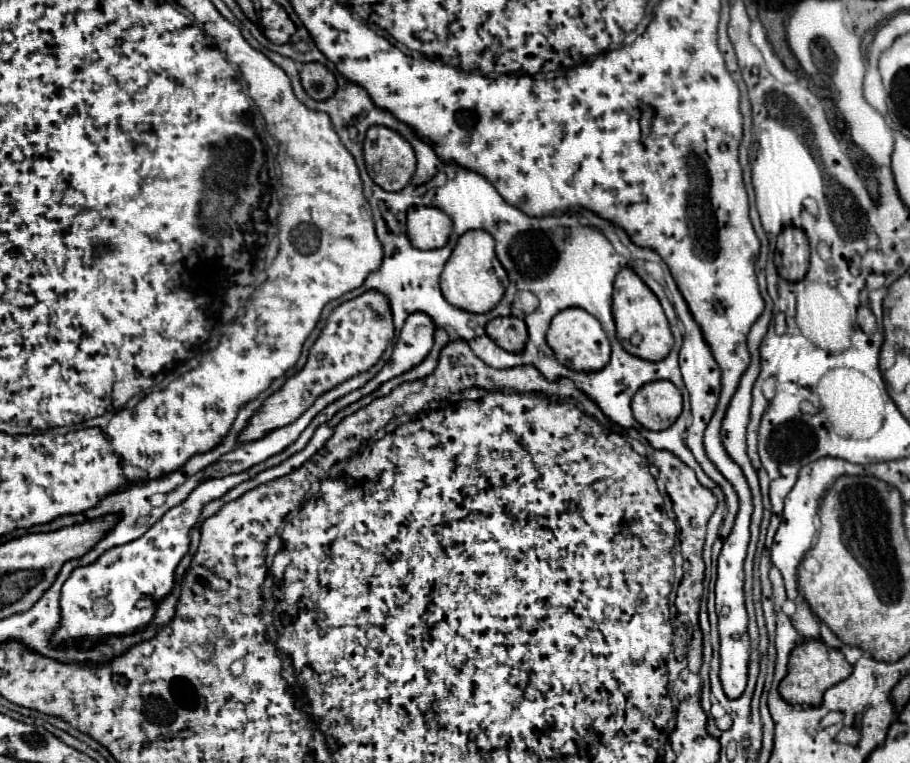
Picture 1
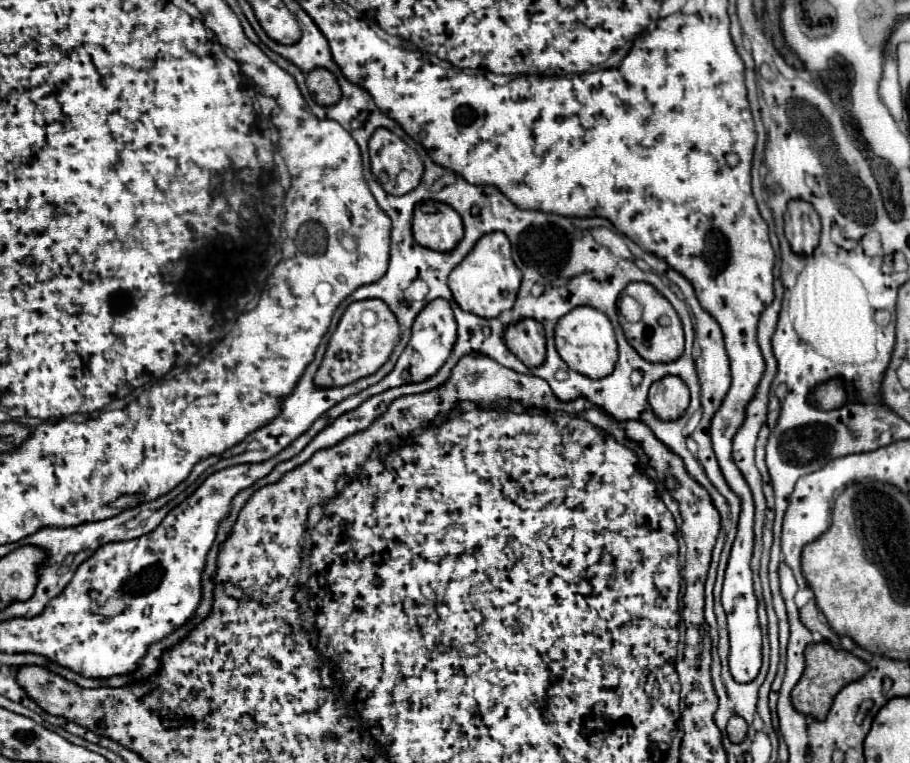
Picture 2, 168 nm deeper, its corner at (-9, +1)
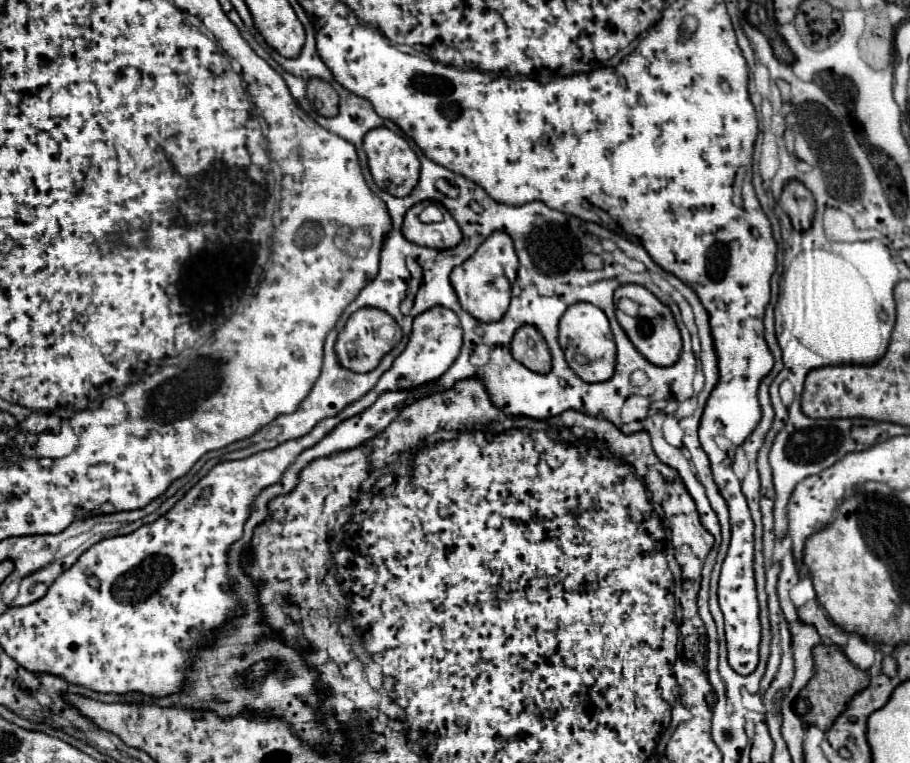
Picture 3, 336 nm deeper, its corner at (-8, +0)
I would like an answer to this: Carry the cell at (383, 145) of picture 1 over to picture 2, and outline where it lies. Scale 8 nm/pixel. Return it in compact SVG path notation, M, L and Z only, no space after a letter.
M377 128L369 140L371 170L377 182L395 196L411 192L423 176L423 160L397 134Z

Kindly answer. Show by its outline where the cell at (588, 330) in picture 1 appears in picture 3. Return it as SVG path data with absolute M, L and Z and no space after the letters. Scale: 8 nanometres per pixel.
M574 303L566 309L560 319L560 347L566 355L570 369L586 383L608 381L614 375L616 365L616 345L614 335L610 331L610 323L606 315L592 303Z

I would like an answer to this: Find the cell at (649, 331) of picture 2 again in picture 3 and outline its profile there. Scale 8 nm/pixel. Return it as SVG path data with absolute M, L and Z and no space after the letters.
M620 285L616 289L616 299L620 297L628 297L632 299L634 303L638 303L638 315L636 317L630 317L626 313L616 313L618 317L618 323L622 325L622 329L626 331L626 335L630 337L632 345L652 363L652 365L658 365L658 367L670 367L678 361L680 357L680 351L682 351L682 339L680 339L680 331L676 327L676 321L672 317L672 311L662 305L646 287L642 285Z

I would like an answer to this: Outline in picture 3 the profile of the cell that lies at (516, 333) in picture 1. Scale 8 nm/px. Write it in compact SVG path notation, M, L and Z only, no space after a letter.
M522 325L512 339L512 355L534 373L548 373L552 359L542 333L532 325Z

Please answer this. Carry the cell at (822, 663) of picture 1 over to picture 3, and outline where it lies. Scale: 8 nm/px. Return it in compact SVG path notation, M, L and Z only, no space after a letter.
M816 645L814 647L814 663L816 663L814 677L800 691L800 697L810 703L810 709L808 709L808 713L802 715L802 719L804 719L804 723L816 725L818 729L828 731L832 727L834 719L846 709L846 703L856 693L860 693L862 689L868 687L870 677L868 677L866 671L858 669L856 665L852 665L848 661L848 657L844 655L844 651L840 647L836 647L836 645Z

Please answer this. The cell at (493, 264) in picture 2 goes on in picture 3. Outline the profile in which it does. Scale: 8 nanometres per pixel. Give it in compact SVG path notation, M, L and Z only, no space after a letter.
M494 231L476 249L476 253L470 259L466 259L462 265L458 265L452 271L450 281L452 281L452 287L454 287L454 291L458 295L458 301L460 301L462 309L466 309L478 321L494 323L494 321L500 321L504 317L504 313L506 313L506 309L510 305L510 293L500 293L488 281L492 281L498 275L504 275L510 281L514 281L516 279L516 271L518 271L518 257L514 253L512 239L506 233L502 233L502 231Z

